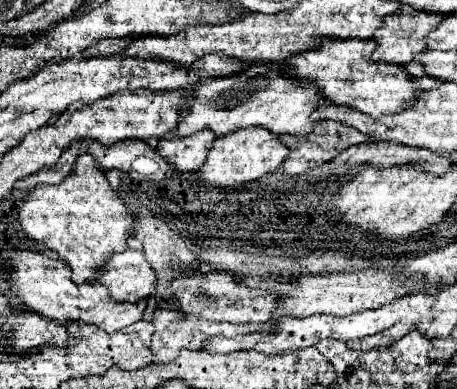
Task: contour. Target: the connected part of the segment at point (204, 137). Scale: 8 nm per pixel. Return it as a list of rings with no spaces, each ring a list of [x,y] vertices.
[[[202,129],[194,133],[192,137],[170,137],[170,139],[158,139],[152,141],[152,145],[158,149],[158,153],[176,165],[180,171],[196,173],[200,165],[204,165],[204,157],[208,155],[208,149],[212,147],[212,141],[216,135],[212,129]]]

